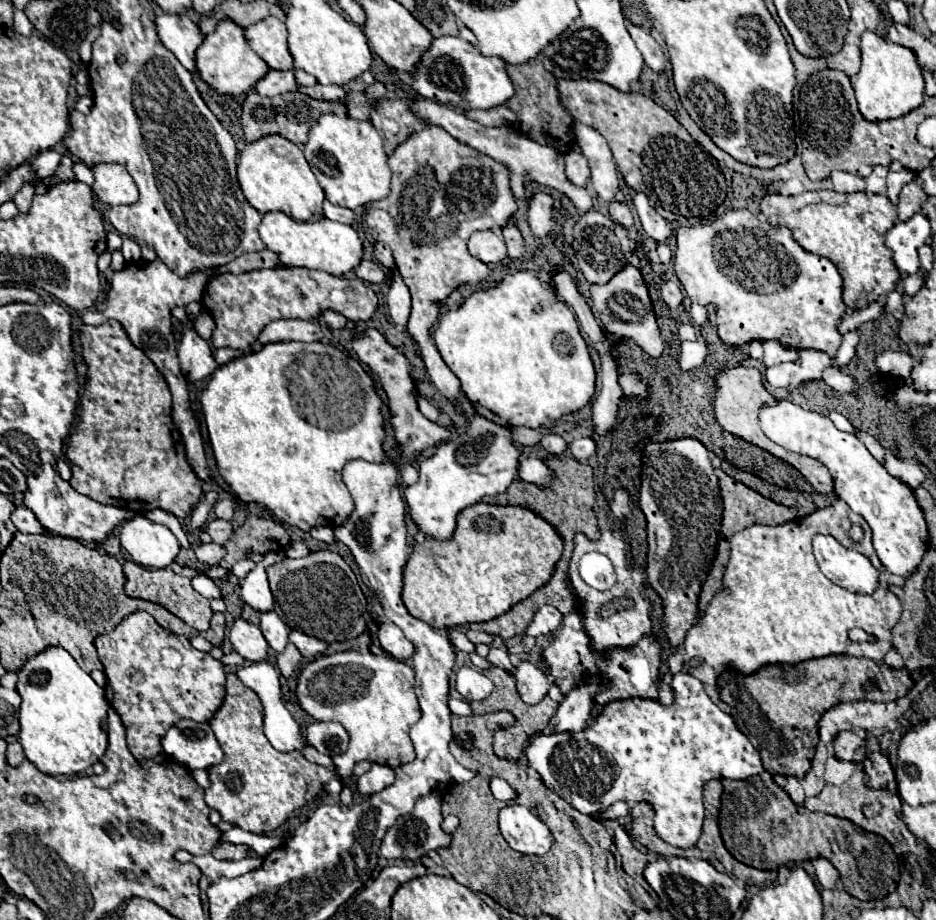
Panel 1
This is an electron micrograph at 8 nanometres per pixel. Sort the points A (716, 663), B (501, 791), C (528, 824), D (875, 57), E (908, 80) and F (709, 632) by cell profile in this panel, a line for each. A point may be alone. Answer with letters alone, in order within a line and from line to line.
A F
B
C
D E

